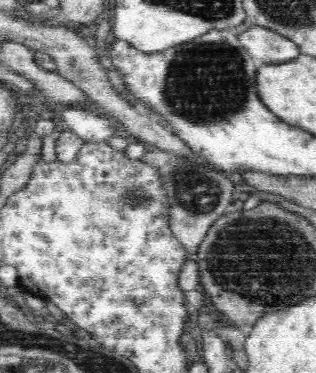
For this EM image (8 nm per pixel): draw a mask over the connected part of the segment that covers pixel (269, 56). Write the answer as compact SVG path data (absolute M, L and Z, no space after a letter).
M250 26L238 36L239 42L258 64L287 63L300 56L298 45L269 28Z

